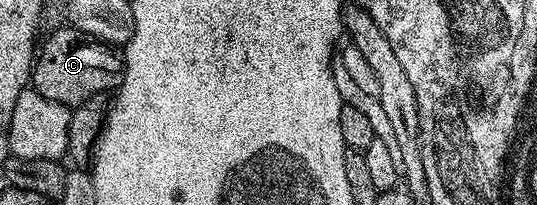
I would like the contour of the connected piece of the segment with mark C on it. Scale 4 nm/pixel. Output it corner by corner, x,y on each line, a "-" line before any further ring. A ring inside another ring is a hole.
74,27
66,28
53,30
44,41
42,38
31,70
30,84
33,88
45,95
45,99
53,99
53,103
68,107
118,90
123,81
122,56
108,42
98,41

